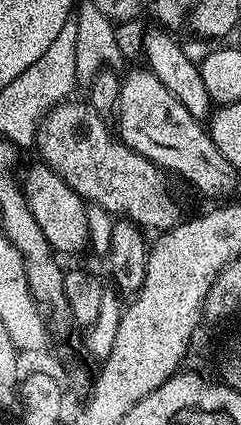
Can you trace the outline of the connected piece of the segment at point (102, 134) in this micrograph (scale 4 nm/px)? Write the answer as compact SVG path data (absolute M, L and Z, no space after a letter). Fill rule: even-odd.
M73 101L60 102L46 112L35 143L35 150L41 153L40 161L50 166L86 203L105 209L109 215L129 219L146 231L164 232L182 221L183 213L165 183L161 167L118 140L110 123L108 126L108 121L88 101Z

